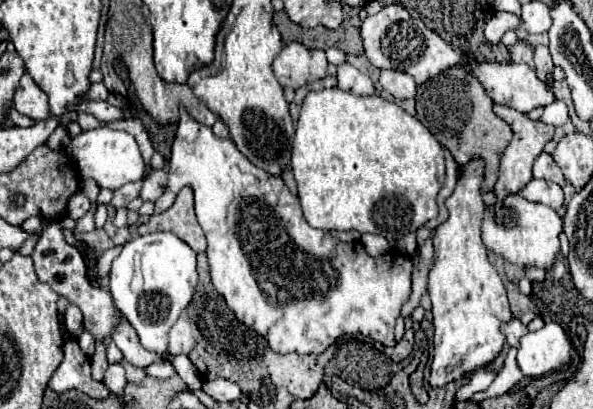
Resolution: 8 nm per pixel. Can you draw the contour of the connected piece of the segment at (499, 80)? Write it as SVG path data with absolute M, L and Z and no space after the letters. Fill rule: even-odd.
M465 58L465 68L479 78L479 82L487 90L487 94L497 104L505 104L509 108L515 108L515 110L527 114L537 106L547 106L553 102L553 90L547 88L545 82L541 82L537 78L535 70L525 62L521 62L521 64L517 64L517 62L473 62L473 64L467 64L467 58Z

